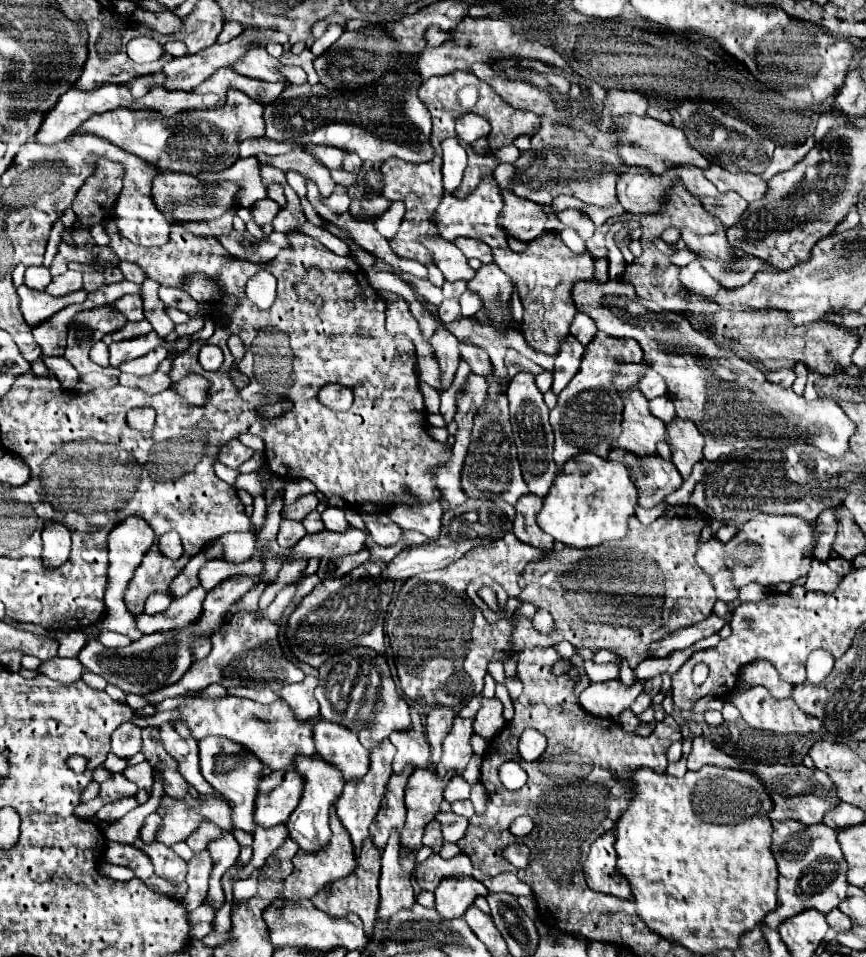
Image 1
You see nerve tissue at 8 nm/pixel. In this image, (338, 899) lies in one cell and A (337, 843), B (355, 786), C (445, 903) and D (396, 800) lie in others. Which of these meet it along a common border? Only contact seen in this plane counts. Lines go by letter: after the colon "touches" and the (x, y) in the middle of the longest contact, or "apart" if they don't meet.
A: touches (337, 879)
B: touches (361, 846)
C: apart
D: touches (374, 844)

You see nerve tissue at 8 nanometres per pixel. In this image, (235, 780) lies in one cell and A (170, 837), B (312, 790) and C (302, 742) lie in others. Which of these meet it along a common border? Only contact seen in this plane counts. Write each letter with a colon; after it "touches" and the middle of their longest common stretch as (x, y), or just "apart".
A: touches (229, 804)
B: apart
C: touches (238, 743)

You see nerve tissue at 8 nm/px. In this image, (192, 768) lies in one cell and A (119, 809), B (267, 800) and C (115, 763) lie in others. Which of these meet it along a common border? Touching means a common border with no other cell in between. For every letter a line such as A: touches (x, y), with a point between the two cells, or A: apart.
A: apart
B: apart
C: apart

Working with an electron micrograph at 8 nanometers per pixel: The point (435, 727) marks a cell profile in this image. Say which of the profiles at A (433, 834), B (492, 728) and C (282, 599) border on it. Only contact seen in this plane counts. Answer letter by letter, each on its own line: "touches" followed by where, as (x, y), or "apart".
A: apart
B: apart
C: apart

